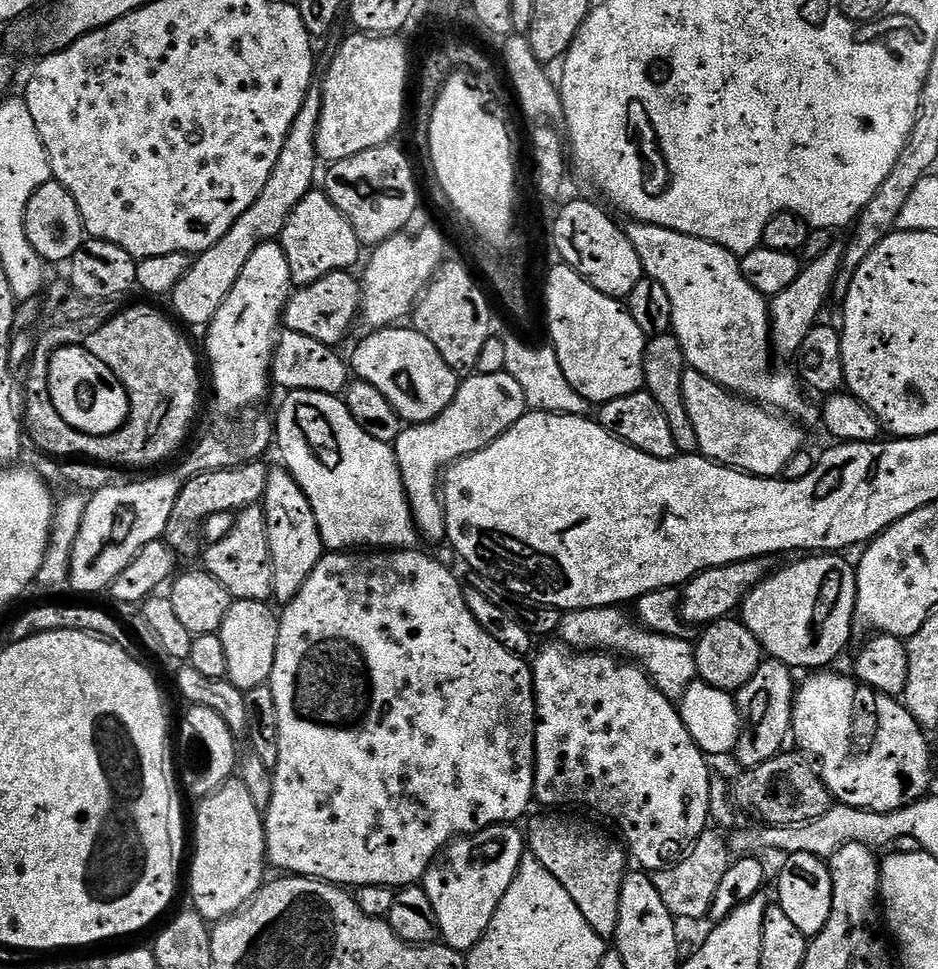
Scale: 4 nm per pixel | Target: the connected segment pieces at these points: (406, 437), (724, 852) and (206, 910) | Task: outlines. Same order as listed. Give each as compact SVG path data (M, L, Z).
M481 371L479 374L469 375L465 380L468 381L465 384L463 381L457 387L450 406L446 406L446 410L442 410L438 418L425 424L405 427L394 445L404 492L412 510L412 520L416 523L417 533L423 539L425 536L428 540L443 541L448 534L444 505L437 489L436 492L432 489L432 472L439 473L456 461L488 448L529 411L522 386L506 371L494 374Z
M706 830L676 863L669 864L652 876L658 894L662 894L662 902L666 902L666 910L670 910L670 914L675 916L677 921L700 920L711 913L718 885L722 882L726 870L734 863L728 850L727 839L712 831Z
M239 778L226 781L203 798L205 800L196 808L191 907L205 922L219 922L251 904L266 883L264 817L261 808L254 806L250 790L246 790Z

